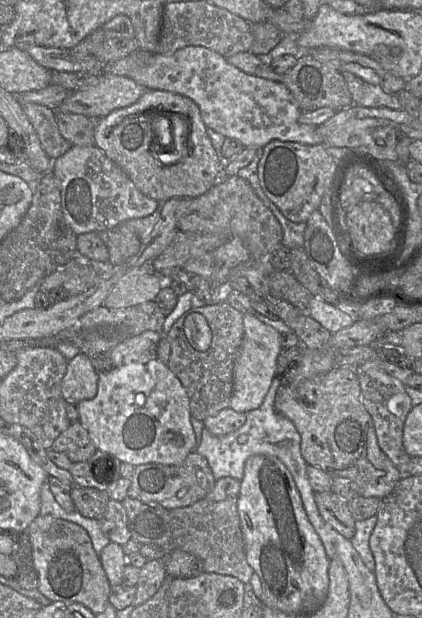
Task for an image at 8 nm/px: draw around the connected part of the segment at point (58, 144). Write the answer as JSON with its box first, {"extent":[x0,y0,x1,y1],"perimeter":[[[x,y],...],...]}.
{"extent":[16,96,72,160],"perimeter":[[[19,96],[16,97],[21,102],[21,106],[28,119],[32,123],[39,137],[41,146],[47,156],[50,159],[55,160],[65,154],[72,147],[72,144],[70,144],[59,132],[59,128],[56,121],[56,111],[43,105],[21,101]]]}

